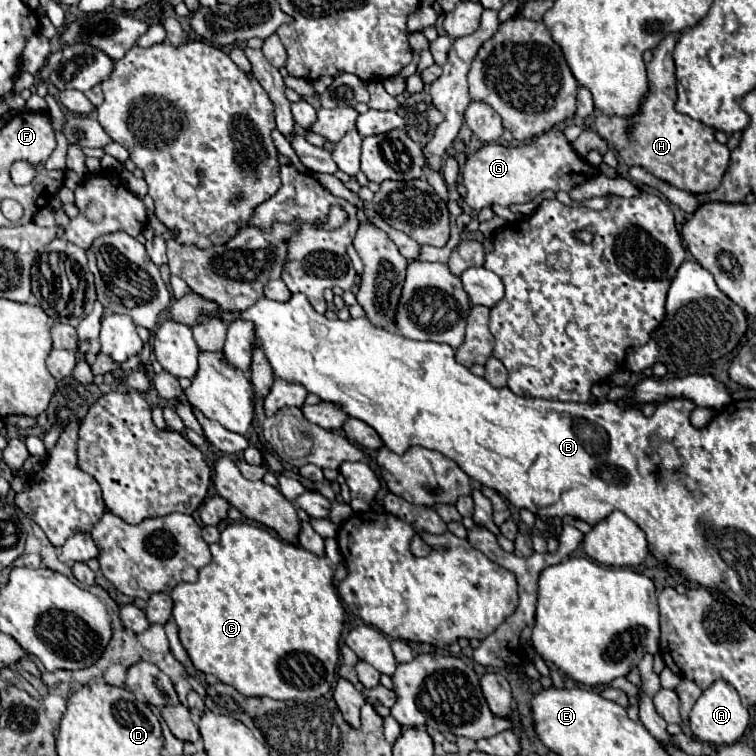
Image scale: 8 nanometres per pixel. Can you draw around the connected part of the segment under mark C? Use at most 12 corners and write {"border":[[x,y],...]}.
{"border":[[236,522],[170,598],[196,670],[332,690],[334,568]]}

